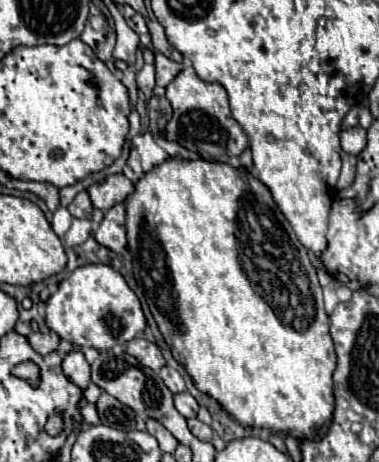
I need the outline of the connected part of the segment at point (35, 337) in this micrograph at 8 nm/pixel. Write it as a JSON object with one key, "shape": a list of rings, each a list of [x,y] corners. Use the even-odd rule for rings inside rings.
{"shape":[[[18,322],[18,324],[16,324],[16,330],[28,338],[30,346],[32,346],[38,354],[54,352],[59,346],[59,337],[54,332],[32,332],[30,328],[24,328],[24,322]]]}

